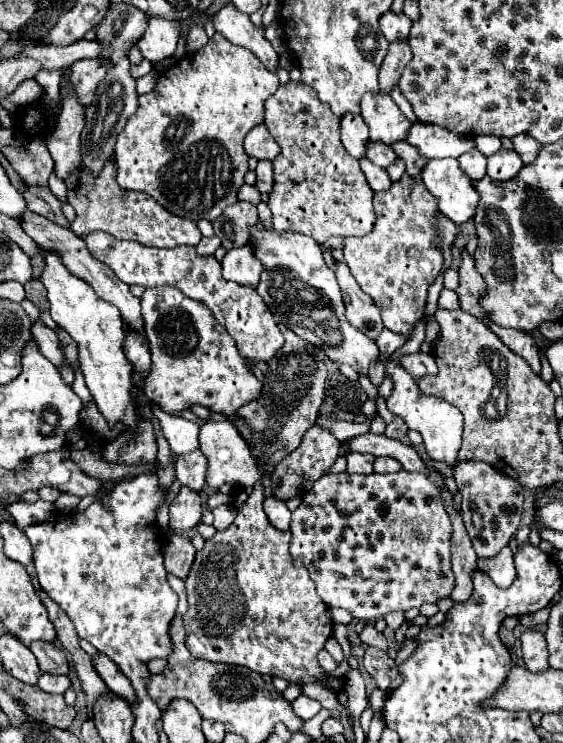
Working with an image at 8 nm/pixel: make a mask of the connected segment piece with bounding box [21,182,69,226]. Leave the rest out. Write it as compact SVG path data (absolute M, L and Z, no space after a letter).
M23 182L23 190L21 190L23 200L27 202L27 208L31 212L37 212L45 218L49 218L55 224L61 226L69 226L69 222L65 220L63 212L61 212L61 202L59 198L47 188L47 186L29 186Z

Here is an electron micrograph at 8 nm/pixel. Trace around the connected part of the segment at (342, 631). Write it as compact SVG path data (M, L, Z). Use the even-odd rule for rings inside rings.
M333 624L332 636L341 644L345 659L348 660L352 655L352 651L346 626L344 624Z

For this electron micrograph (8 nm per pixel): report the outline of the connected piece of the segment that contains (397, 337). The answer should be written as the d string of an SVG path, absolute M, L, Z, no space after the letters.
M383 328L383 332L381 332L379 338L377 338L377 346L379 346L381 354L393 354L393 352L397 352L405 342L407 342L407 338L405 338L403 334L391 332L391 330L387 330L387 328Z

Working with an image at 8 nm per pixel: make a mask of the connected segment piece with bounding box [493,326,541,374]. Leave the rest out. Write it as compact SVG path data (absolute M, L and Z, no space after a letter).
M493 326L493 330L497 330L499 338L521 358L527 360L527 364L531 366L533 372L541 372L541 362L539 362L539 350L535 344L535 338L527 332L521 330L513 330L513 328L503 328L503 326Z

